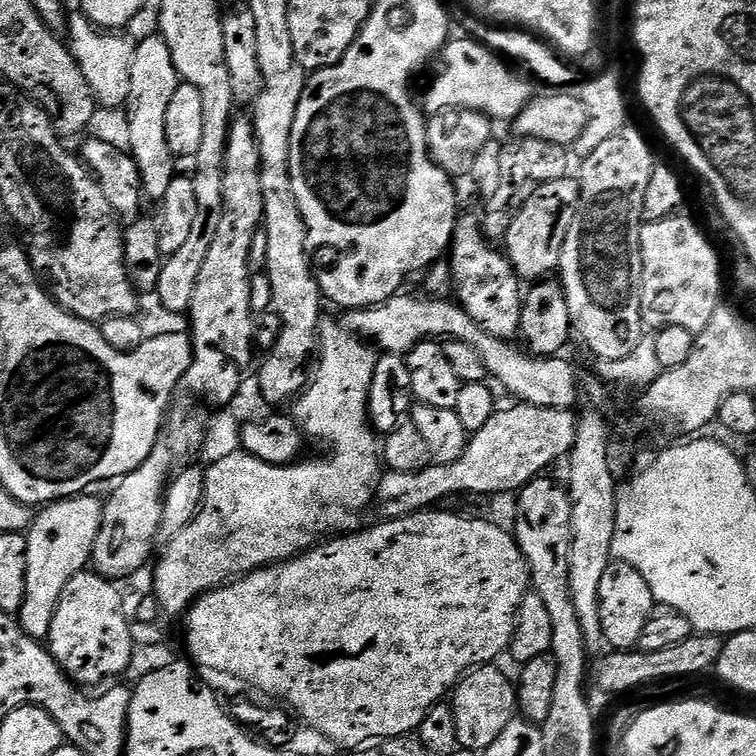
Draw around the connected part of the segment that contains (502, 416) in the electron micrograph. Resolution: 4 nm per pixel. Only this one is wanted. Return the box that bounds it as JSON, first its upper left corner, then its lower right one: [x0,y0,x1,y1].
[374,403,576,520]

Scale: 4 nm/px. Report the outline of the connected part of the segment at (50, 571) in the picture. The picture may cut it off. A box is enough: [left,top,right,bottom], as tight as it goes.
[18,495,104,642]

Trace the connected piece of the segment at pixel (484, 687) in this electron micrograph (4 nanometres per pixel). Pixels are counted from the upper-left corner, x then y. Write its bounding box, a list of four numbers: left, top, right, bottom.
[450,663,517,754]

